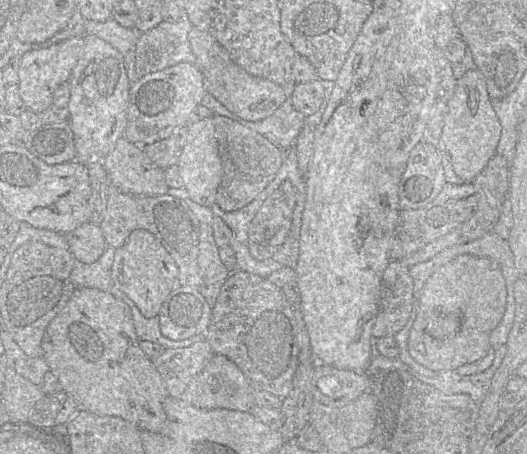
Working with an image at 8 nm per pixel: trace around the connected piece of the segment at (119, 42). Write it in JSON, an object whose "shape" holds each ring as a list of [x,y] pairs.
{"shape":[[[113,18],[103,22],[87,20],[86,34],[94,35],[117,49],[124,58],[128,79],[134,84],[139,76],[136,72],[136,43],[140,33],[133,28],[125,28]]]}

